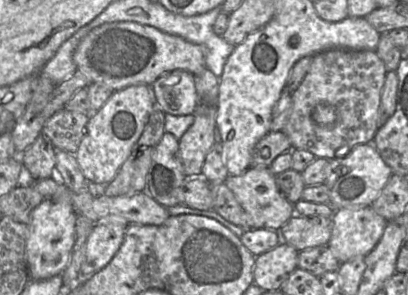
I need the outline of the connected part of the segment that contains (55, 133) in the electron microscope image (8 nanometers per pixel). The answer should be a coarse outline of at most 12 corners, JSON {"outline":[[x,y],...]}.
{"outline":[[63,108],[42,133],[75,155],[90,114]]}

